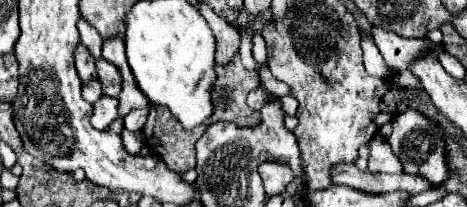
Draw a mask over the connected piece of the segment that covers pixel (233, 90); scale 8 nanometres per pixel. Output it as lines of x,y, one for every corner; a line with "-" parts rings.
238,53
228,65
216,65
216,89
212,89
216,113
212,113
208,121
234,121
246,127
258,125
260,113
246,105
246,95
256,87
260,87
258,71
248,71

